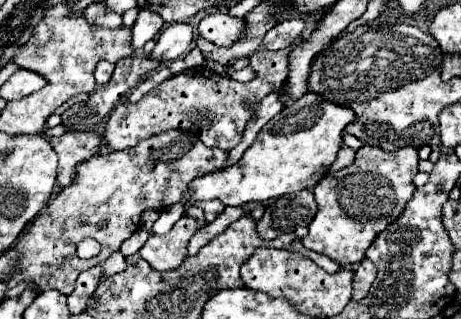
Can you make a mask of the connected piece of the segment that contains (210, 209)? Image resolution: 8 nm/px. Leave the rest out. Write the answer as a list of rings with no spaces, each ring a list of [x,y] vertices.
[[[209,200],[204,202],[188,201],[184,205],[184,208],[186,210],[191,206],[201,206],[201,208],[205,210],[205,220],[207,220],[207,222],[213,222],[213,220],[223,212],[223,206],[221,206],[221,202],[219,202],[219,200]]]

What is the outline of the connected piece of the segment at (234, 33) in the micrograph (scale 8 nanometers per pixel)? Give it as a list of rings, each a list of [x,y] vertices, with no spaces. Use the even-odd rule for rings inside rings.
[[[213,12],[199,24],[199,34],[219,48],[233,46],[245,32],[243,18],[231,18],[227,12]]]

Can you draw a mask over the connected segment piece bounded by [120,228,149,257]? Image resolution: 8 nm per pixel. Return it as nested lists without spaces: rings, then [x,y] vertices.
[[[143,228],[138,229],[130,238],[125,240],[120,247],[120,252],[124,257],[137,253],[145,244],[149,237],[149,232]]]

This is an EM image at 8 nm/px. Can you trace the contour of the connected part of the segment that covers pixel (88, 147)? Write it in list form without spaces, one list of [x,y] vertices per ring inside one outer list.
[[[67,132],[59,138],[49,140],[53,150],[59,156],[59,174],[57,174],[57,192],[65,186],[71,186],[75,180],[75,166],[99,154],[103,146],[103,136],[99,132]]]

